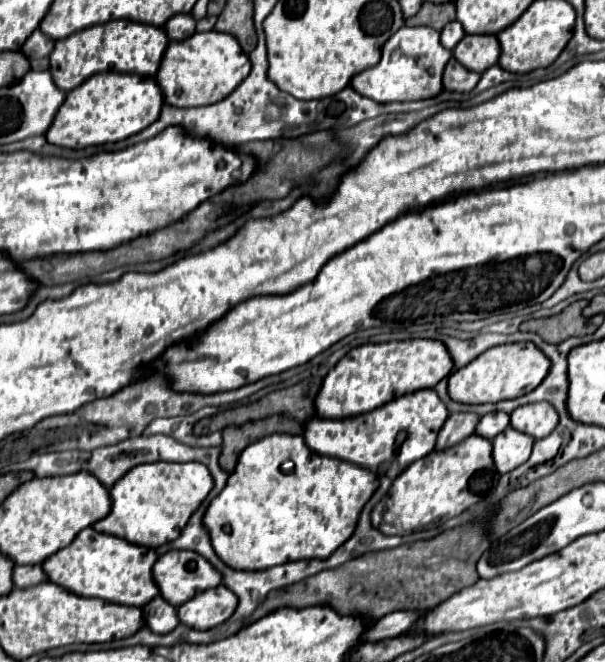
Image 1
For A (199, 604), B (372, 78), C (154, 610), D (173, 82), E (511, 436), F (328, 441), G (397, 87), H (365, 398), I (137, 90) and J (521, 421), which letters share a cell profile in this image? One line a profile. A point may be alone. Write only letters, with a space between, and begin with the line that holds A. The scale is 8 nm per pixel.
A
B G
C
D
E
F
H
I
J

